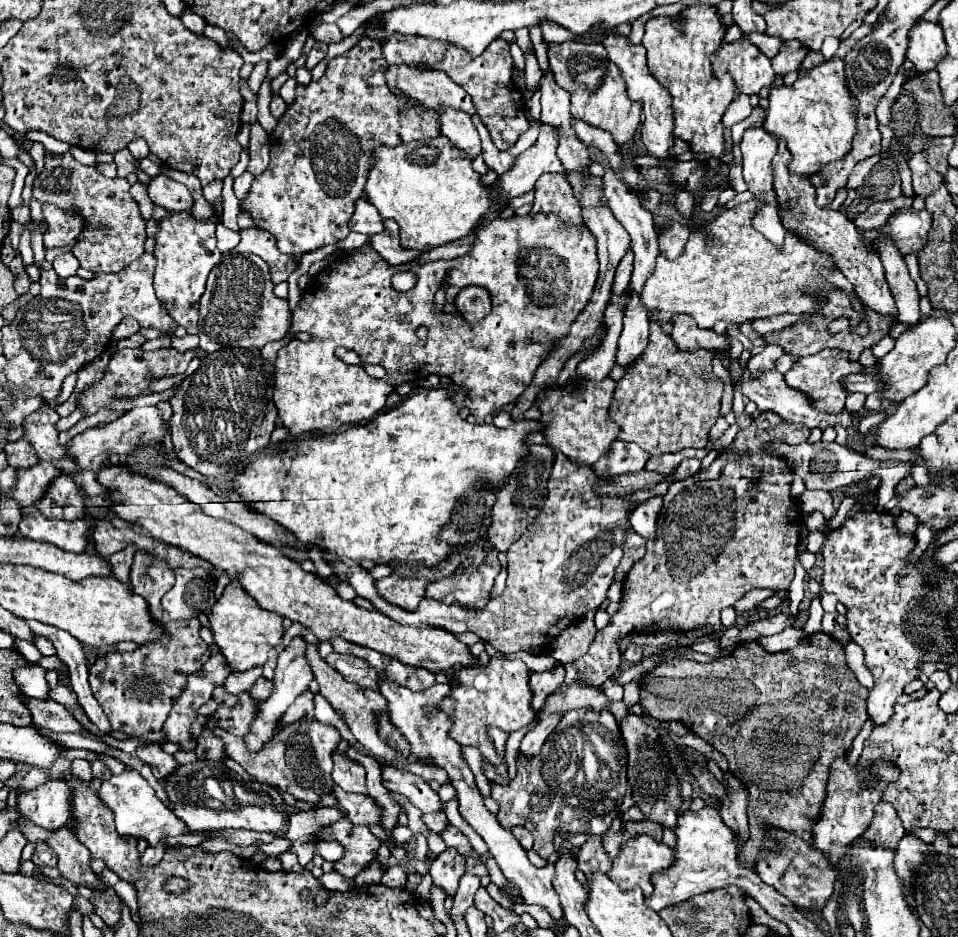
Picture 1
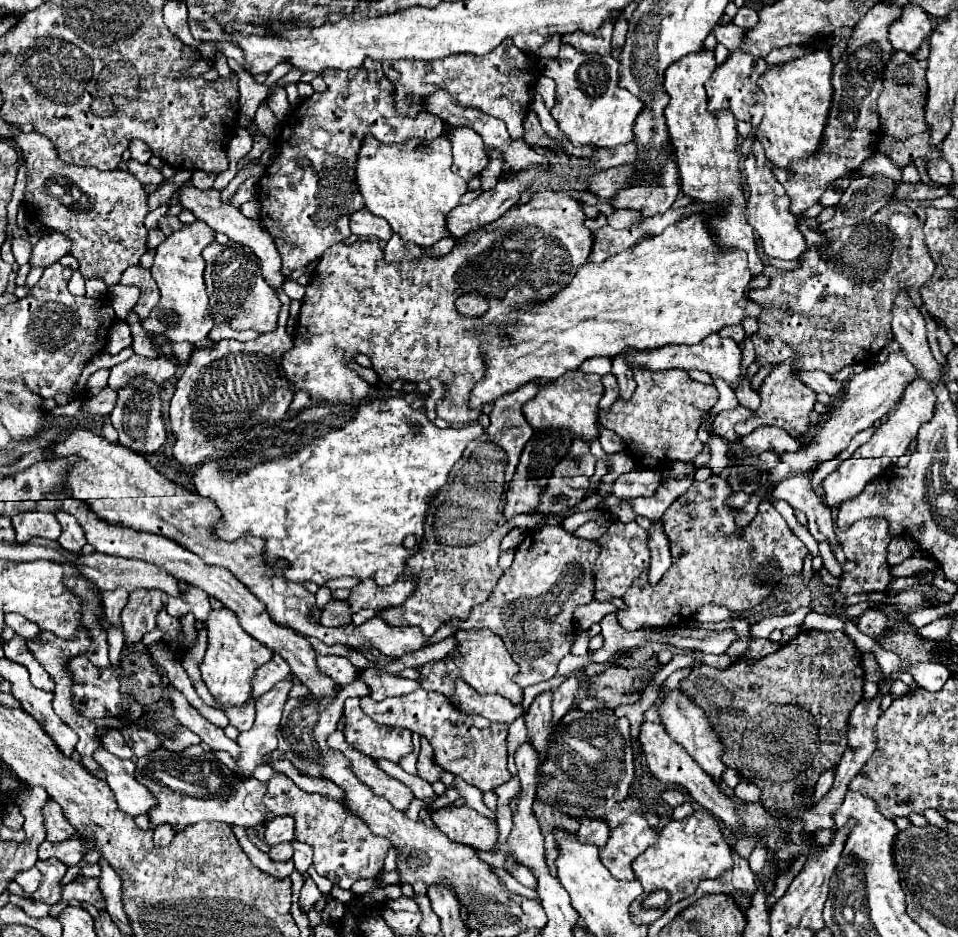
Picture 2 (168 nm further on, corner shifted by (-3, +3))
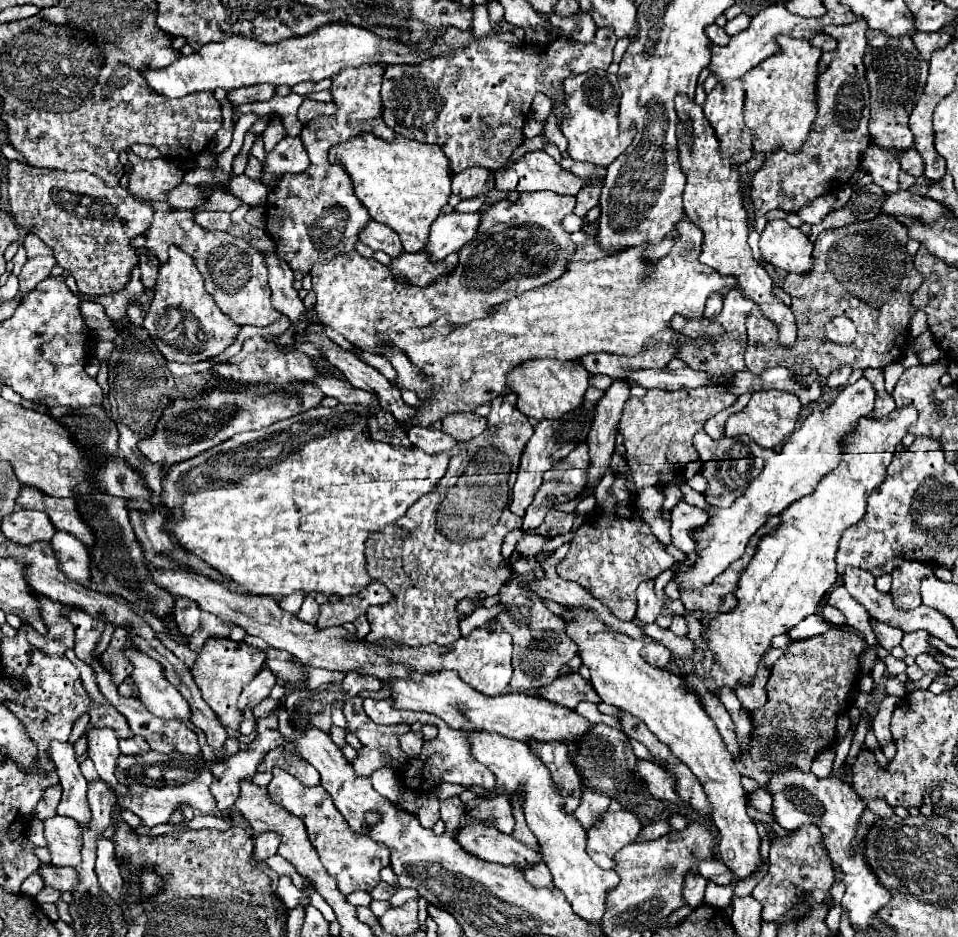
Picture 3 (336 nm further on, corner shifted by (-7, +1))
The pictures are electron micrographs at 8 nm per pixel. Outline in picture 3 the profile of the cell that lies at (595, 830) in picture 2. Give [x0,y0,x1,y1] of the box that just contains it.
[575,789,611,829]

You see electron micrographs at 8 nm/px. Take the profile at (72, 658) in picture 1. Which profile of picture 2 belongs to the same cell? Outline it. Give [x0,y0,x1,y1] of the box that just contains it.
[103,729,133,759]

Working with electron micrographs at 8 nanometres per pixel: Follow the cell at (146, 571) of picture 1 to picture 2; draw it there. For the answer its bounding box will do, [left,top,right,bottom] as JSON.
[121,591,163,645]

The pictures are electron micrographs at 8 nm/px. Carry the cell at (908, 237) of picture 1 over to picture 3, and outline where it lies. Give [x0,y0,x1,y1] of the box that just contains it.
[745,213,923,375]

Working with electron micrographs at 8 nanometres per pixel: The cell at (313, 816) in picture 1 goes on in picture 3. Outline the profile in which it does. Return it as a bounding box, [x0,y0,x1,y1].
[255,833,281,859]

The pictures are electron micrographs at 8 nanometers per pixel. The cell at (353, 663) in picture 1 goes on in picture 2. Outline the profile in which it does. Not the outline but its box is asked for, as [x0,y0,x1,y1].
[317,655,357,685]

